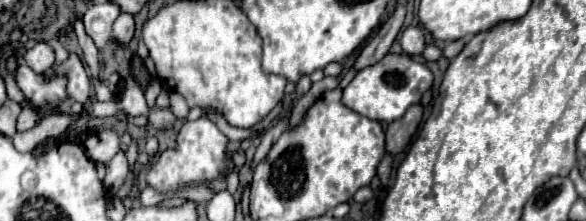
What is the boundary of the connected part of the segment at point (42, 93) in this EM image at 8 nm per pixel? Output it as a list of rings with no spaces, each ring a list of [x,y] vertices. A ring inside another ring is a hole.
[[[20,65],[16,71],[16,81],[24,97],[34,107],[44,107],[48,103],[56,105],[58,101],[68,99],[66,77],[52,77],[50,81],[44,81],[44,77],[36,75],[28,65]]]

